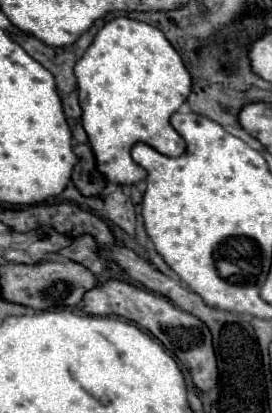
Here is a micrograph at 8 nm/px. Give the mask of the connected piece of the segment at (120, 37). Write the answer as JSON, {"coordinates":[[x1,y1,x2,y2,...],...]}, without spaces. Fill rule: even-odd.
{"coordinates":[[129,17,111,19,97,33,95,41,89,45,85,55,77,61,75,77,79,87,79,103,83,109,81,121,89,135,97,167,107,177,107,181,135,185,145,179,145,169,141,169,141,165,131,159,131,147,139,141,157,147,159,153,169,157,179,157,185,153,185,139,171,127,169,119,189,97,193,79,187,67,183,65,181,55,173,49,173,45,157,27]]}

